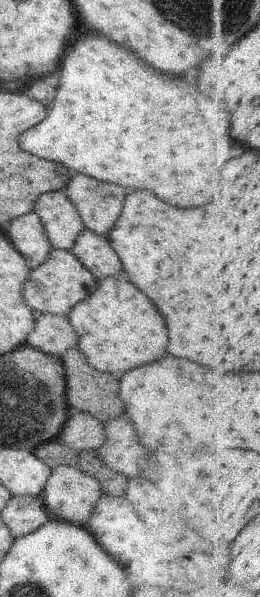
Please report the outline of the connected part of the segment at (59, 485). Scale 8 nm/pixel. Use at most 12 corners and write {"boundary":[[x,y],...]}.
{"boundary":[[58,465],[41,497],[51,518],[84,526],[102,495],[94,476]]}

